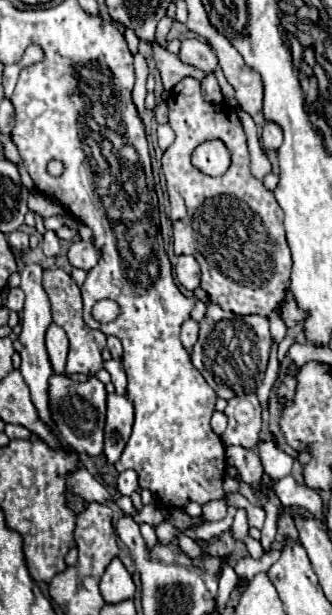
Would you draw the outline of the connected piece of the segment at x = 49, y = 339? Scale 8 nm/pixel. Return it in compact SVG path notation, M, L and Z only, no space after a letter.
M51 323L45 335L45 347L47 347L47 355L53 367L53 373L65 373L65 361L67 361L67 349L69 349L69 341L65 331Z

